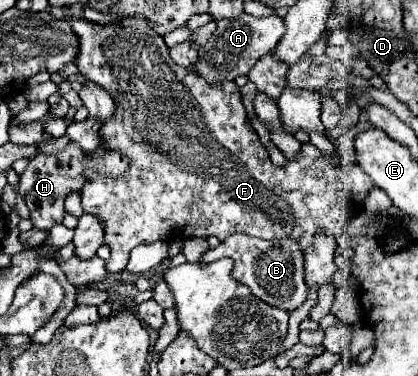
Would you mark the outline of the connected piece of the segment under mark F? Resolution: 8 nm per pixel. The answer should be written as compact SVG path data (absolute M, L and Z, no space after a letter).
M72 20L70 26L80 36L80 54L78 54L78 60L76 60L80 74L86 76L88 82L94 82L94 84L102 86L114 98L116 106L120 108L120 112L116 110L114 118L100 128L100 138L104 138L104 140L98 146L98 150L90 152L90 154L102 154L102 150L118 150L118 152L126 154L126 158L130 158L130 170L126 170L126 174L122 174L122 178L106 178L102 174L90 174L90 178L86 178L86 182L82 186L82 192L80 192L84 212L90 212L90 214L102 218L104 232L106 232L106 244L110 246L110 252L112 252L110 260L106 262L108 272L122 272L128 264L128 252L138 244L154 242L154 240L176 242L176 240L186 240L186 238L192 238L192 236L198 236L198 238L216 236L218 240L224 240L234 232L242 232L242 234L258 236L258 238L270 240L270 242L276 242L276 240L282 240L282 238L294 238L294 240L300 242L300 250L306 252L314 244L314 238L318 234L330 234L334 238L346 234L346 224L358 212L358 210L348 210L348 208L350 208L350 204L354 204L356 208L362 208L364 198L360 196L360 204L348 200L348 196L344 194L346 186L340 180L344 176L342 166L334 166L332 156L320 156L320 150L312 142L302 146L302 150L298 154L298 160L290 160L284 168L274 166L270 162L270 156L266 156L266 148L260 144L258 134L254 130L250 130L250 126L246 124L246 110L242 106L238 86L234 82L222 82L222 86L206 86L206 82L202 82L202 78L198 78L198 74L194 74L188 68L182 68L182 66L172 62L170 50L166 46L164 38L158 32L150 30L150 28L126 28L126 26L120 26L120 24L98 26L98 24L92 24L92 22L86 22L86 20Z

